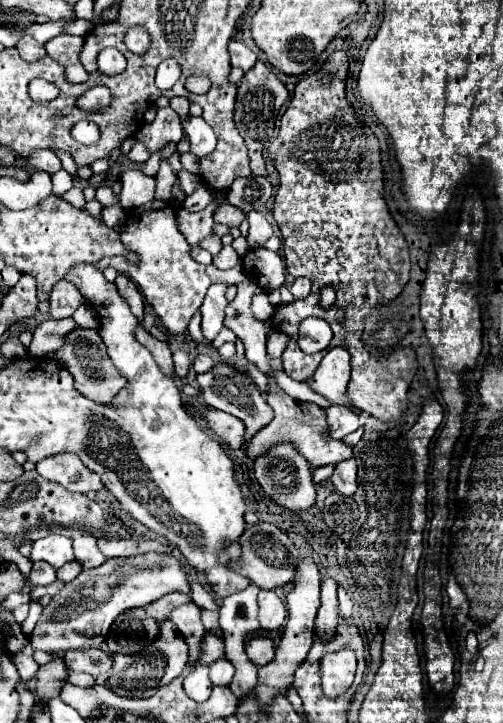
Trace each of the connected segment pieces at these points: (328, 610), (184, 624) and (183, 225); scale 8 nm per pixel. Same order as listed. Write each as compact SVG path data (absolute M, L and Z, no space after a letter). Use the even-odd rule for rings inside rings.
M326 575L322 579L322 605L316 615L316 635L332 637L338 625L338 599L336 599L336 581Z
M186 603L178 609L174 609L168 617L184 635L188 647L190 647L190 661L194 661L198 657L198 643L202 641L206 629L200 621L200 607L196 607L194 603Z
M214 201L210 203L206 209L202 211L186 211L186 209L180 209L176 219L178 219L178 227L182 231L182 235L186 237L186 241L192 245L192 247L200 247L200 241L206 239L210 233L212 233L212 227L214 227L214 221L212 221L212 213L214 209L218 207L220 201Z

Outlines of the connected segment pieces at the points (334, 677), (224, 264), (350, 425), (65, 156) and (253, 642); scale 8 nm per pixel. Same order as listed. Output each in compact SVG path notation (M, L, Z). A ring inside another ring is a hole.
M350 647L324 655L320 661L320 677L324 695L342 695L352 685L356 673L356 655Z
M226 245L226 247L220 251L220 255L214 257L214 265L216 265L218 269L230 269L230 267L236 267L238 263L240 263L240 257L238 257L238 253L234 251L232 245Z
M332 405L326 409L330 437L346 437L360 427L360 417L342 405Z
M56 149L54 151L58 157L60 157L60 161L62 161L62 165L64 165L64 169L74 177L76 175L76 163L74 163L74 157L70 155L70 153L66 153L66 151L62 151L62 149Z
M252 637L246 643L246 655L256 663L256 665L266 665L274 659L274 641L270 637Z

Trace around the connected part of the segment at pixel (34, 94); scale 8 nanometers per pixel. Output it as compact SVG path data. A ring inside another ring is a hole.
M34 79L30 83L30 97L38 103L46 103L58 97L58 87L54 87L54 83L46 81L46 79Z

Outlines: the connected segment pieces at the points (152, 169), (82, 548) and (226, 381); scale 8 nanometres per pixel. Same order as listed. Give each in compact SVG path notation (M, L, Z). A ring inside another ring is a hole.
M162 143L162 147L158 147L158 151L144 163L144 167L142 167L142 171L146 173L146 175L150 175L150 177L154 177L156 173L158 173L158 163L160 163L160 157L162 157L162 151L168 147L170 143Z
M62 529L60 531L62 535L66 535L66 537L70 537L72 541L74 541L74 555L76 555L76 559L80 561L80 565L84 567L84 569L92 569L92 567L98 567L98 565L102 565L106 559L104 559L104 555L98 551L98 545L96 545L96 537L90 537L88 533L80 533L78 529Z
M218 363L212 371L196 375L196 379L198 379L198 385L202 389L202 397L204 397L206 405L212 405L214 409L222 409L222 411L236 411L236 417L246 423L246 441L250 441L250 437L260 427L270 423L272 409L266 403L266 399L262 397L262 393L258 391L258 387L250 381L248 373L242 373L228 363Z

